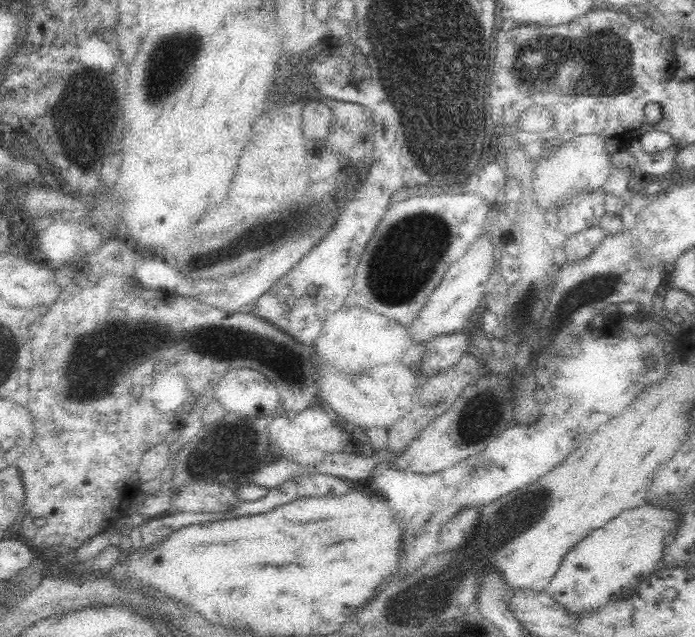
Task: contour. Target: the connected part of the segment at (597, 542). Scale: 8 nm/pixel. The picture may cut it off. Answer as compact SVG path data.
M642 506L622 512L614 522L588 534L570 554L566 554L558 574L546 588L549 598L558 602L562 609L572 614L582 614L604 606L610 596L630 594L640 578L648 578L656 570L660 552L664 548L662 538L672 536L666 532L677 532L678 514L668 508Z

